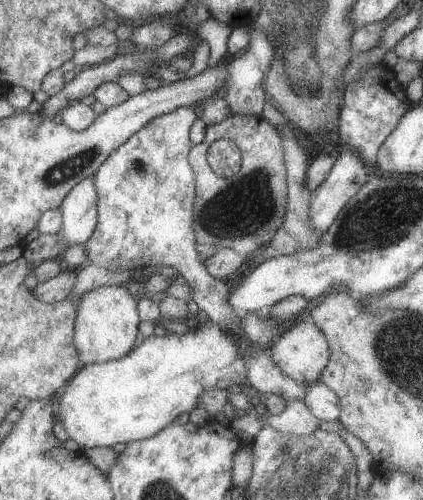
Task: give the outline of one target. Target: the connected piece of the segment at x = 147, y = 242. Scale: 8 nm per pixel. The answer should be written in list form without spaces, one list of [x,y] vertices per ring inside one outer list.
[[[184,106],[157,117],[144,129],[110,155],[110,159],[95,173],[98,191],[99,222],[97,232],[84,244],[85,264],[116,270],[130,265],[133,269],[168,265],[175,268],[192,286],[193,299],[198,307],[222,329],[230,329],[242,345],[249,370],[248,384],[260,394],[274,394],[288,401],[304,401],[308,387],[288,377],[264,349],[248,341],[244,333],[243,314],[230,303],[230,286],[214,277],[206,267],[204,257],[197,248],[194,231],[194,209],[197,197],[197,177],[190,165],[190,152],[194,146],[191,129],[198,119],[193,106]]]

